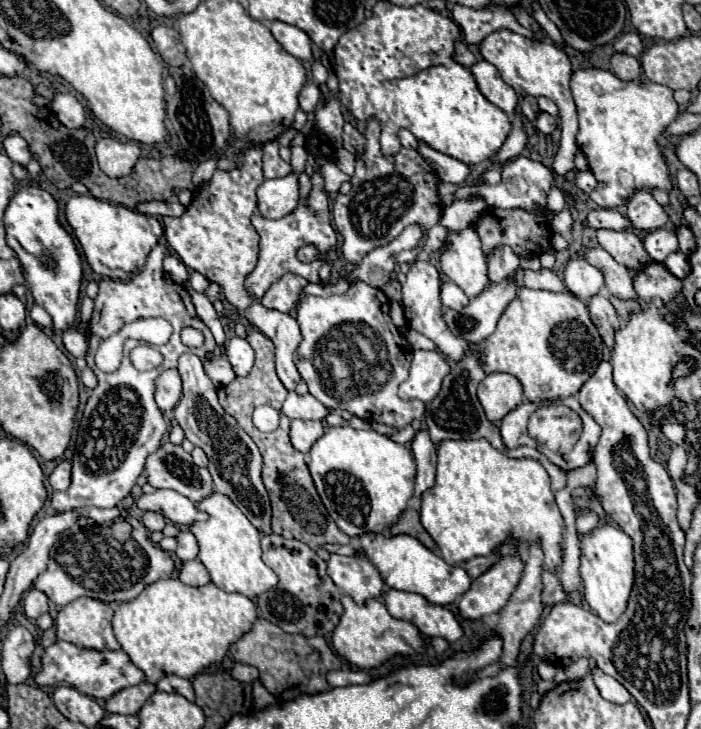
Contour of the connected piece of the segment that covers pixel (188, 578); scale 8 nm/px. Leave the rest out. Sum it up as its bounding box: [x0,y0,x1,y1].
[178,560,210,586]

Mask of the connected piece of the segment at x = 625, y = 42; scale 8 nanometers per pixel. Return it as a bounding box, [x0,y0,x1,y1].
[614,32,642,58]

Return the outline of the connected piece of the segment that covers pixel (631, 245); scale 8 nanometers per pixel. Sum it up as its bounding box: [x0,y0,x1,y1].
[596,230,652,270]

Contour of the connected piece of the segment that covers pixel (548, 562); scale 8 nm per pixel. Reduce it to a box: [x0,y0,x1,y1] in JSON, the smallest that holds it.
[420,440,562,572]

